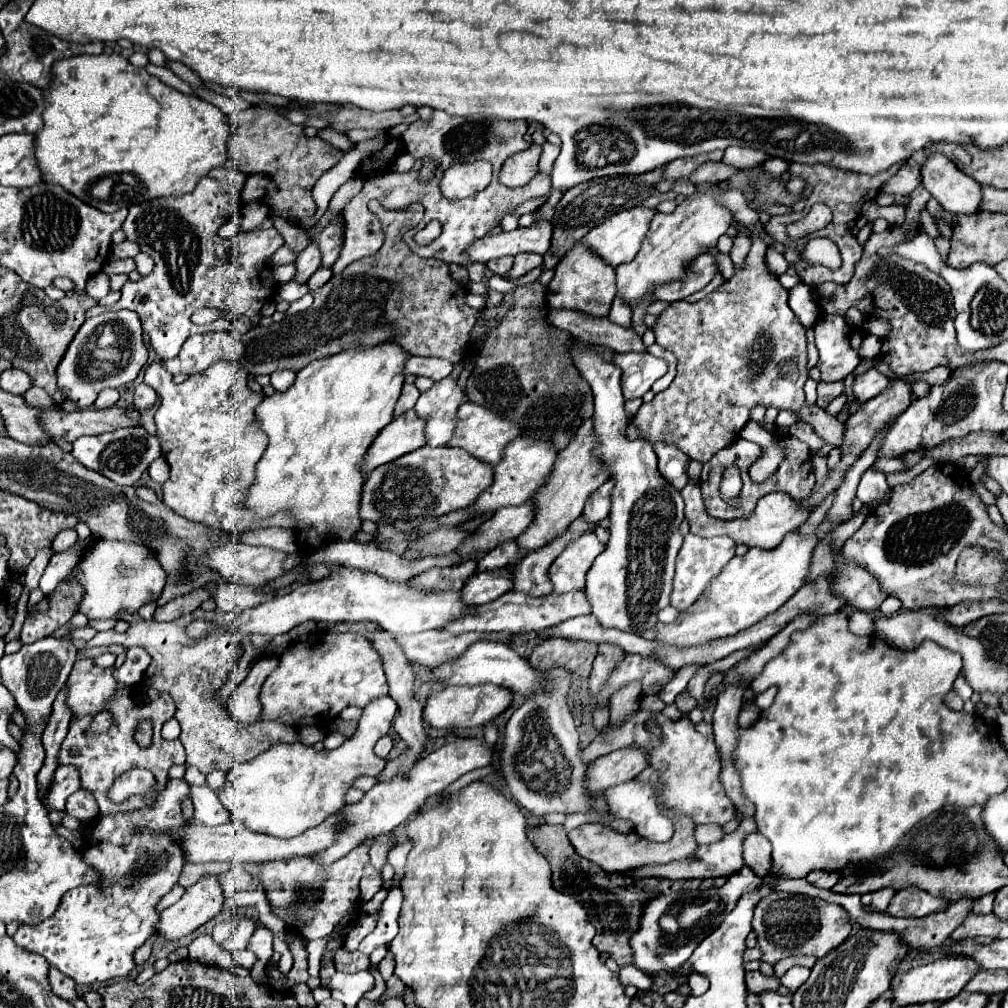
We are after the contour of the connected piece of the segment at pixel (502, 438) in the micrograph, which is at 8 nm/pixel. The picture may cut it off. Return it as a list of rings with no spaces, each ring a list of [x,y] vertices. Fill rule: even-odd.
[[[464,402],[460,406],[460,414],[458,414],[458,424],[456,424],[456,434],[452,438],[452,446],[464,448],[466,452],[470,452],[474,458],[488,462],[488,464],[498,464],[504,456],[504,448],[514,440],[522,436],[522,428],[508,418],[498,416],[496,412],[474,404],[474,402]]]

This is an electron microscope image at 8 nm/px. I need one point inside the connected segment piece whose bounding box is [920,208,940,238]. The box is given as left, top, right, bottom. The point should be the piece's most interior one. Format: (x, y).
(928, 225)

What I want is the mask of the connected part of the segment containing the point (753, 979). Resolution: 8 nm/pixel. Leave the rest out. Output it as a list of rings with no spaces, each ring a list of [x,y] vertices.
[[[760,970],[756,972],[746,972],[746,982],[748,982],[748,992],[758,994],[760,990],[778,990],[780,980],[776,976],[764,976]]]

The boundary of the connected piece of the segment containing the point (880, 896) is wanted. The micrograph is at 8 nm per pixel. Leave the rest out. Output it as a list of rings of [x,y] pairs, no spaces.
[[[882,888],[882,890],[876,890],[876,892],[868,892],[862,896],[862,904],[868,908],[868,910],[886,910],[890,900],[894,898],[896,890],[892,888]]]

